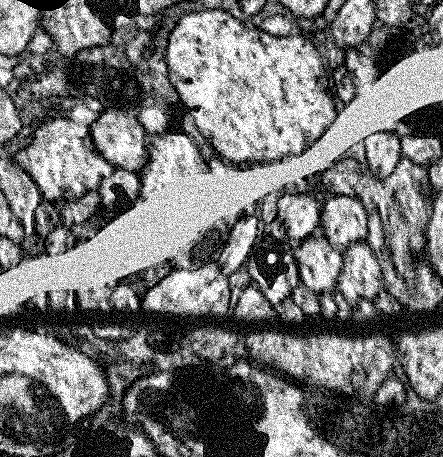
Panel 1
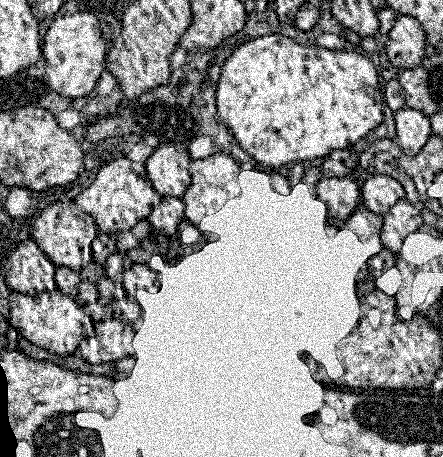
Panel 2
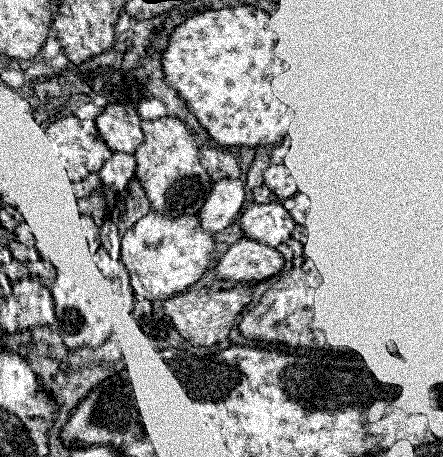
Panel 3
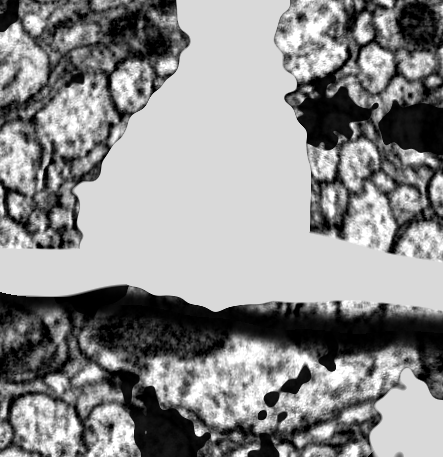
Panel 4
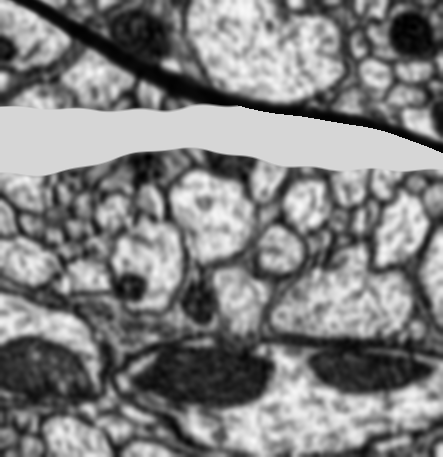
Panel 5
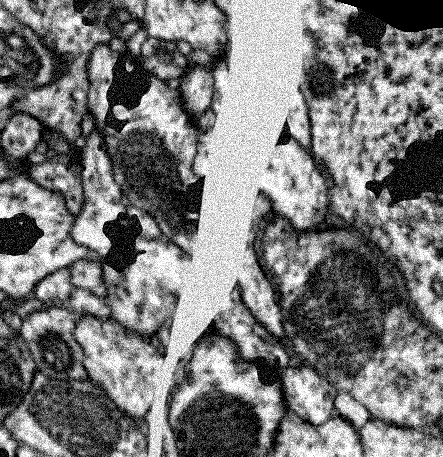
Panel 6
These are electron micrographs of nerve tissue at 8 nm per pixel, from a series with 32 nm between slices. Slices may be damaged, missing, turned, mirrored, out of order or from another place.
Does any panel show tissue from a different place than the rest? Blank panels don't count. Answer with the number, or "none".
6

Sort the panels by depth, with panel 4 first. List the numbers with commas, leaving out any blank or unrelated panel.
4, 5, 3, 2, 1

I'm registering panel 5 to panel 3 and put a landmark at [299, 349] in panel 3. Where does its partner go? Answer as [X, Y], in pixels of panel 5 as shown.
[328, 341]

